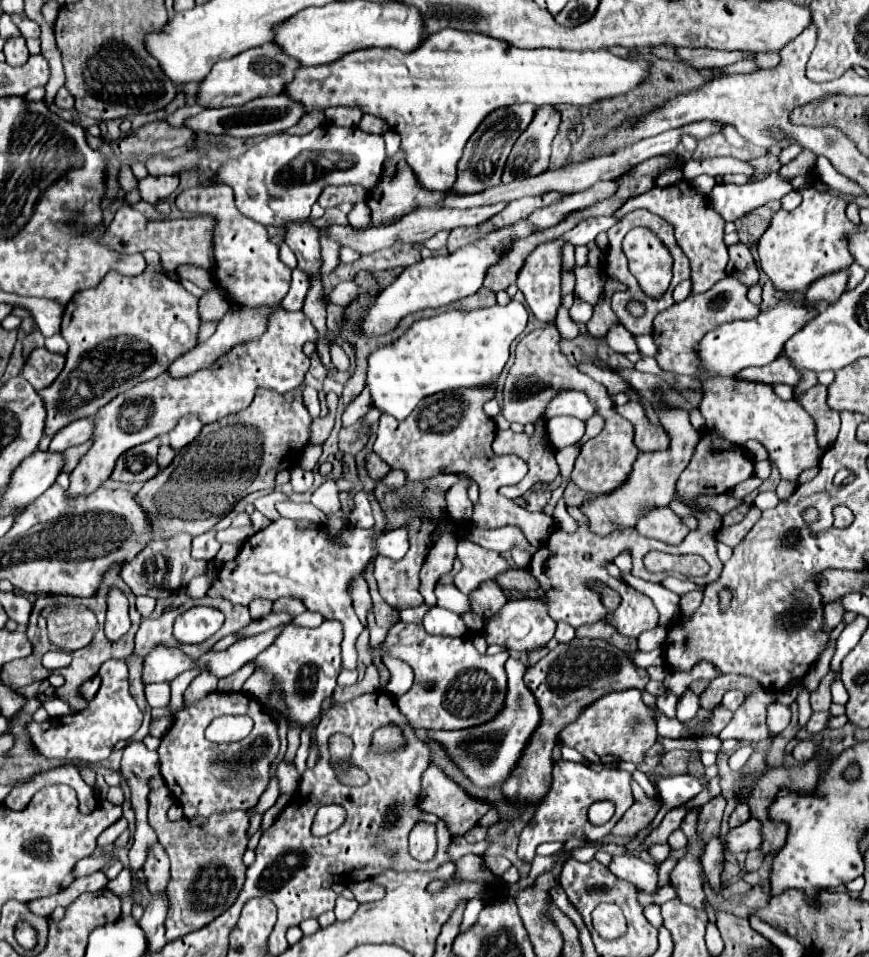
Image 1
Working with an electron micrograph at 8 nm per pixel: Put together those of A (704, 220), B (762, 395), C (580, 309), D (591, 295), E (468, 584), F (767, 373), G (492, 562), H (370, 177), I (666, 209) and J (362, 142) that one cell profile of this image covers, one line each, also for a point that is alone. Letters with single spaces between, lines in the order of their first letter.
A I
B
C
D
E G
F
H J

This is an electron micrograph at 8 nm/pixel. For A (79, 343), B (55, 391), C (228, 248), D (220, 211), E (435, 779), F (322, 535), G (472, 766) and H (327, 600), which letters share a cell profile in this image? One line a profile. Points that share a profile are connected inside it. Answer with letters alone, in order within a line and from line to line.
A B
C D
E
F H
G

